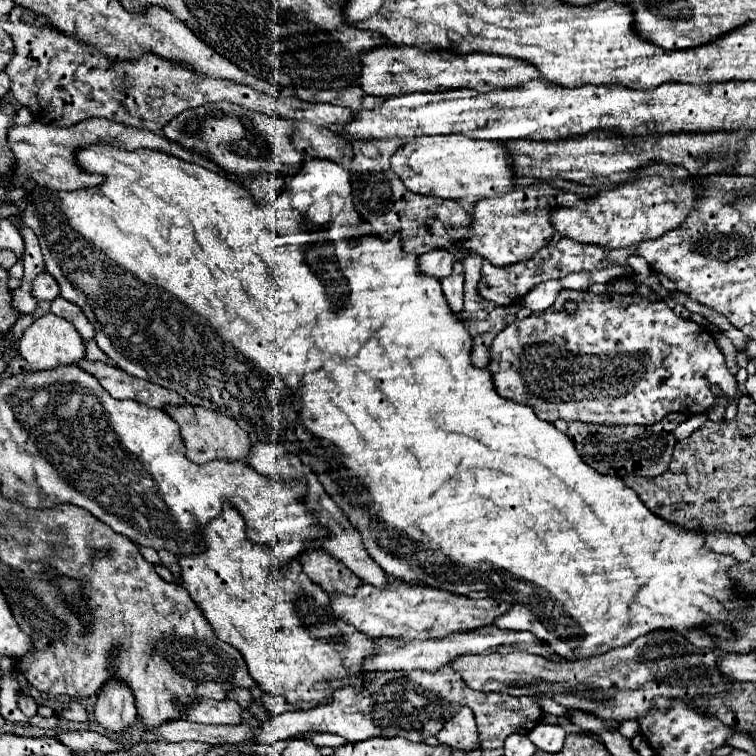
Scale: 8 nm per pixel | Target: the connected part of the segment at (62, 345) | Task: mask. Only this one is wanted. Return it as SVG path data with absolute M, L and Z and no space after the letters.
M46 314L34 320L34 324L24 332L18 342L20 356L34 368L34 370L50 370L62 364L74 364L84 358L84 342L82 336L74 330L74 326L60 316Z

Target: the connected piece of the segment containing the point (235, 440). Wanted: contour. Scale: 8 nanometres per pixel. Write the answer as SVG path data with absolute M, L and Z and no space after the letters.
M182 404L182 406L166 406L164 410L168 416L172 416L182 430L182 440L186 444L188 458L196 464L206 464L210 460L240 460L246 462L246 454L250 450L250 438L248 434L228 416L222 416L214 410L206 410L204 406L192 406L192 404Z

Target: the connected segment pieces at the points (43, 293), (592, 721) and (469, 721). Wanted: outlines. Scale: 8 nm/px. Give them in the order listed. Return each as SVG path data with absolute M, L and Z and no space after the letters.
M48 272L38 274L38 276L32 280L32 296L34 296L36 300L52 302L56 296L60 296L58 282L54 282L54 278L50 278Z
M570 710L570 722L574 722L582 732L602 734L602 732L610 730L610 726L606 726L600 718L596 718L594 714L586 714L582 710Z
M460 708L460 712L454 718L450 718L444 724L444 728L436 734L436 738L444 746L464 750L464 752L472 752L472 750L480 748L480 738L476 732L474 716L466 708Z

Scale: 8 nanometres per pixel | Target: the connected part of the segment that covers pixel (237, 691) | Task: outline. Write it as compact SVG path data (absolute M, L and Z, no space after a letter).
M234 688L227 693L227 698L236 700L244 708L248 708L248 704L252 702L252 694L248 688Z

